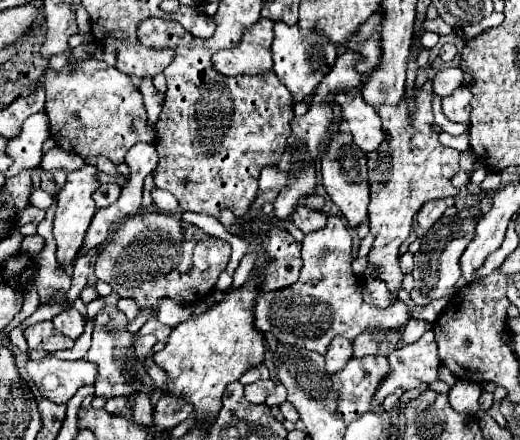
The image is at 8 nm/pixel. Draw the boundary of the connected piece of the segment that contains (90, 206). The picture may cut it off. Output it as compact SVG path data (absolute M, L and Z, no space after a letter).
M87 165L79 171L73 171L67 175L67 181L65 181L65 187L61 189L59 197L57 197L57 211L55 211L55 221L53 221L53 237L55 237L55 243L57 243L57 265L61 271L65 271L69 265L75 263L77 259L77 253L83 245L83 239L85 239L85 231L93 219L93 213L95 213L95 201L91 199L91 193L99 187L99 183L95 181L95 173L97 173L97 167L93 165Z

